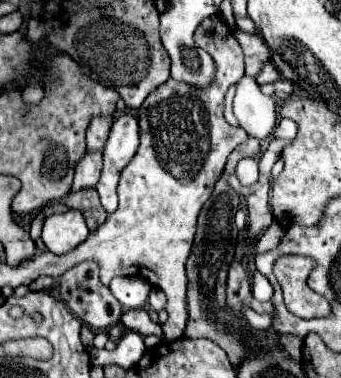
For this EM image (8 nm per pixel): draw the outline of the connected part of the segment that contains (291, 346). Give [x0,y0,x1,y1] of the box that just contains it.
[277,336,303,360]

